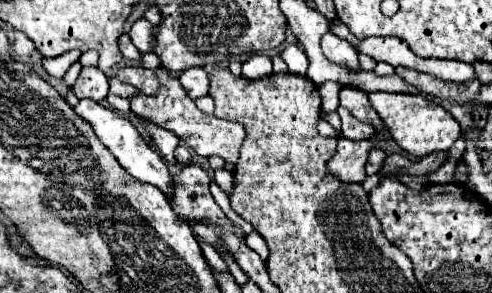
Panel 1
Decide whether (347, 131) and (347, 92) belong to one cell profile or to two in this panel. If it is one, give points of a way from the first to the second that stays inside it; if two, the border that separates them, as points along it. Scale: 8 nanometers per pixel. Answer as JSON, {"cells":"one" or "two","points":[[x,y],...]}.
{"cells":"two","points":[[340,106],[348,109],[356,119],[369,123],[376,129]]}

